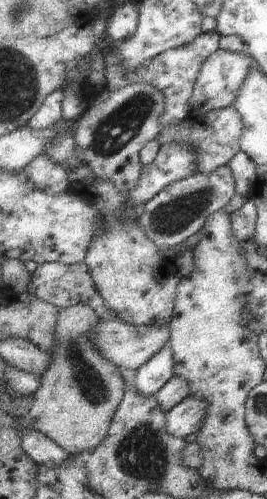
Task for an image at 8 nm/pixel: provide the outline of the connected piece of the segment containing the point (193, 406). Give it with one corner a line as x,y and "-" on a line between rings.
196,395
189,396
166,415
165,430
174,437
188,437
198,434
206,419
206,401

